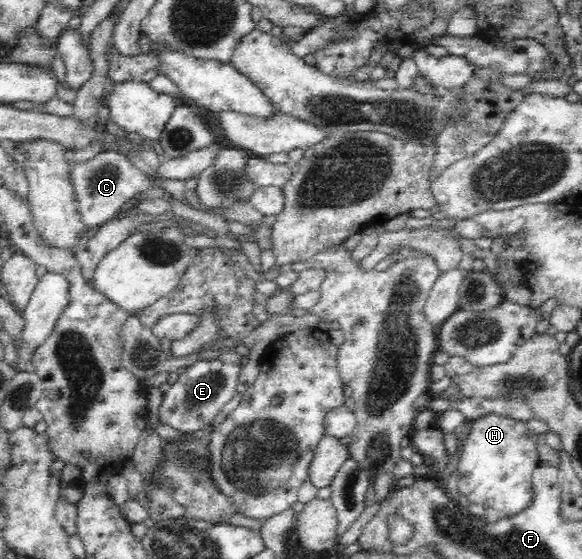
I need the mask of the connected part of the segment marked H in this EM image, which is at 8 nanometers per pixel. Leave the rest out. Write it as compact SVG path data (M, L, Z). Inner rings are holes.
M486 413L471 419L472 427L463 441L462 455L457 470L457 487L470 501L484 507L493 506L501 513L514 513L522 509L530 499L530 478L540 461L538 439L546 439L546 433L536 433L526 421L507 415Z

